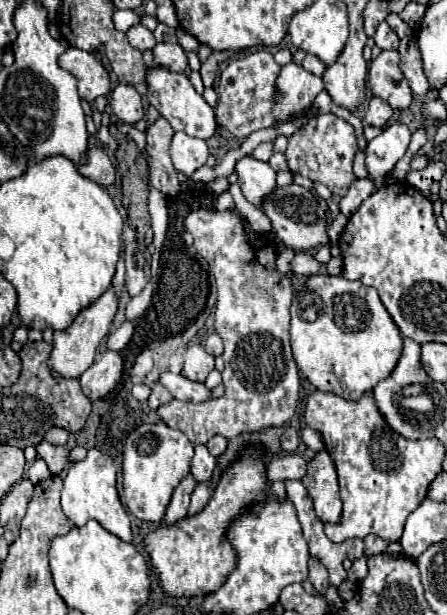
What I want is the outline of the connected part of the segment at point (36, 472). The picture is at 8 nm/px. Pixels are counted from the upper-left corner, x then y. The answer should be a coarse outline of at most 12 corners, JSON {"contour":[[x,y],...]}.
{"contour":[[41,457],[27,471],[31,483],[49,479],[47,463]]}

